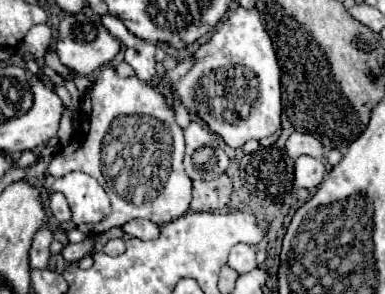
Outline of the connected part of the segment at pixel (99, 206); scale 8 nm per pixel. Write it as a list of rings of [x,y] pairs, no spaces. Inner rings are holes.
[[[71,172],[61,178],[47,174],[43,178],[43,186],[49,194],[55,194],[55,192],[65,194],[69,202],[71,220],[61,222],[57,226],[63,232],[75,230],[79,224],[85,224],[85,222],[97,224],[111,210],[107,194],[101,188],[101,184],[83,172]]]

